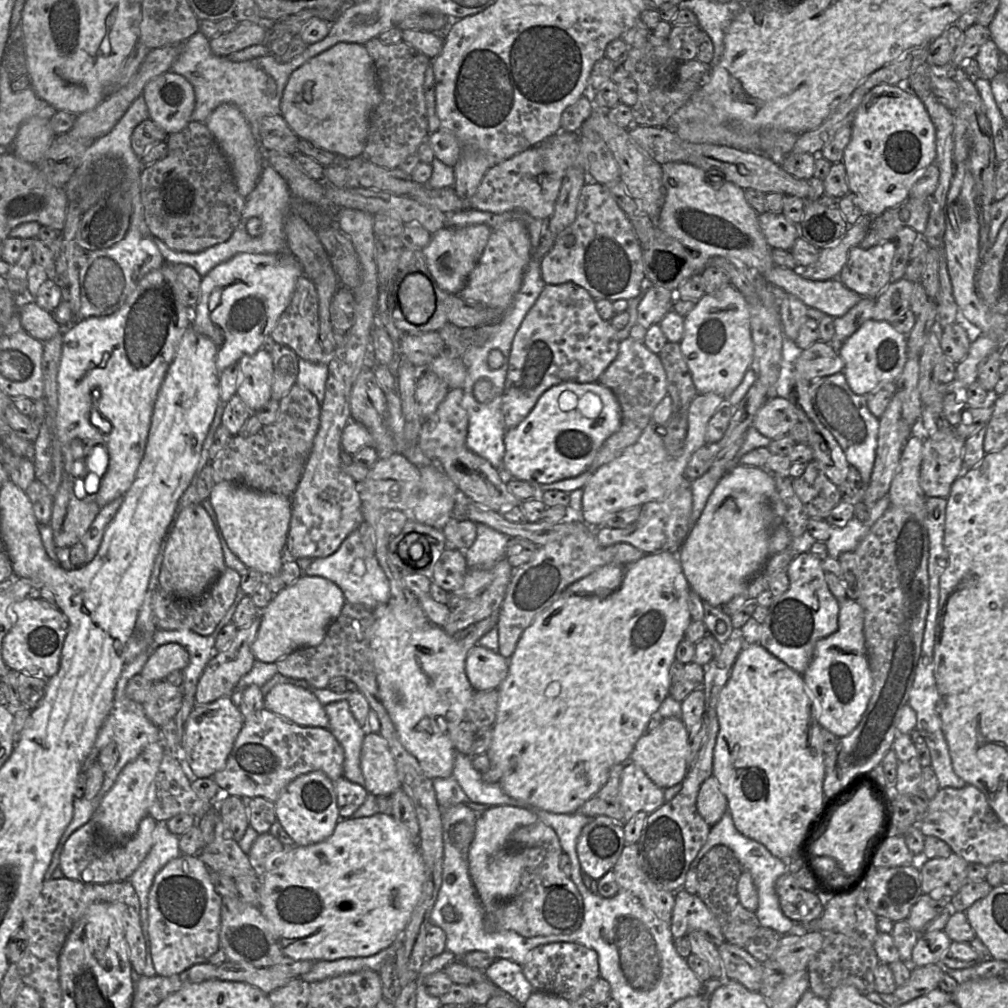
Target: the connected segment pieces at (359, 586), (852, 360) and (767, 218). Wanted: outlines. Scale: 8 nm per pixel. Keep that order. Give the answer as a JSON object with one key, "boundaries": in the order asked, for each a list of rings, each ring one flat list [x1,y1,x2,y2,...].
{"boundaries":[[[358,529,352,531,334,553,313,559,304,574,323,577,332,581,341,589,346,602,363,605,369,611,388,603,390,597,389,581,375,554,367,554]],[[868,320,838,350,844,362,843,373,851,390,868,395,885,383,895,383,908,357,907,336,886,321]],[[767,211,759,214,758,221,767,243,773,249,790,250,800,237,798,225,787,220,782,213]]]}

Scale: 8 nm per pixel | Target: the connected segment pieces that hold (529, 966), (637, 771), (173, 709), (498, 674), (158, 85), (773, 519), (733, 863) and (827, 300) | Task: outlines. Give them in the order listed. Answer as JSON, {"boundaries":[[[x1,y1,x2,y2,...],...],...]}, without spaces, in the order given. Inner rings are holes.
{"boundaries":[[[554,942,537,946,527,954,522,969,535,990,557,995,570,1002,580,997,600,978,597,952,574,942]],[[627,761,620,777,620,804,625,822,639,811,651,814,664,803,664,790,642,768]],[[164,679,153,683,142,706,146,717,161,728,175,717,182,700,182,687,174,686]],[[479,645,467,654,465,672,475,691,497,690,508,673,508,659]],[[167,71,144,87,149,119,167,135,183,130,194,111,196,98,193,86,182,75]],[[736,465,718,482,677,552,687,582,699,597,720,607,743,594,769,557,791,542,787,528,771,507,775,477,764,468]],[[716,845,711,848,699,861,696,868,697,895,717,919,725,941,745,949,747,941,760,923,756,914,744,908,738,899,737,883,741,872,742,867,738,859,733,851,725,845]],[[779,266,760,275,773,287,779,287,800,299,808,308,820,310,833,318,845,315,862,298,837,278,826,281,809,280,792,269]]]}

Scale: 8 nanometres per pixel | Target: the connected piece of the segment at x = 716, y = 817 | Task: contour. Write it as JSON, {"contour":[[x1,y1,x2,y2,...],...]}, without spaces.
{"contour":[[711,775,701,784,696,806,702,818,711,827,718,823,727,811,727,798,721,792,719,782,714,775]]}

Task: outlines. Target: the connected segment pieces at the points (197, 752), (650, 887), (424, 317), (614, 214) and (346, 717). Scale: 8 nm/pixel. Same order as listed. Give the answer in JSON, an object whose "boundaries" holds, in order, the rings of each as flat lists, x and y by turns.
{"boundaries":[[[229,696,220,697,204,705,195,705,188,717,184,739,181,743,181,760,190,775,193,778,212,778,216,772,223,770,243,725,244,717]],[[626,844,612,869,620,890,636,896,642,905,659,919,670,924,675,893,660,889,641,868,637,844]],[[411,273,400,285,399,300,404,317,412,324,422,326,436,310,436,293,430,280,421,273]],[[588,182,582,187,575,220,557,235,552,248,541,259,540,268,545,284,573,282,584,288,595,300,630,300,645,291,642,249,633,225,607,187,598,182]],[[347,700,329,703,324,710,329,720,328,730,344,751,343,777,363,787,360,752,364,730,353,718]]]}

